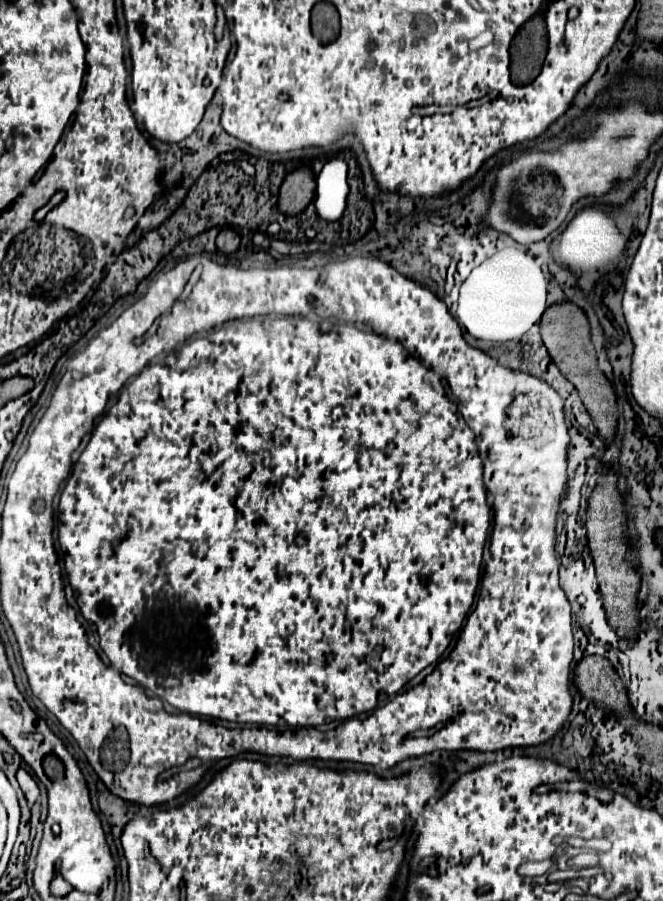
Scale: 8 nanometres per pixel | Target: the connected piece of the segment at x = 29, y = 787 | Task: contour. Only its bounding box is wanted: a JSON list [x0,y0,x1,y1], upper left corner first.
[17,769,39,803]

